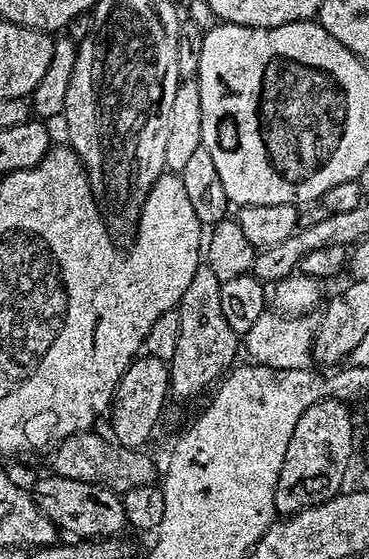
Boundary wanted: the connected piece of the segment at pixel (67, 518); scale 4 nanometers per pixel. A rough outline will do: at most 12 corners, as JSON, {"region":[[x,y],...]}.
{"region":[[48,473],[30,488],[60,532],[127,527],[120,492]]}

